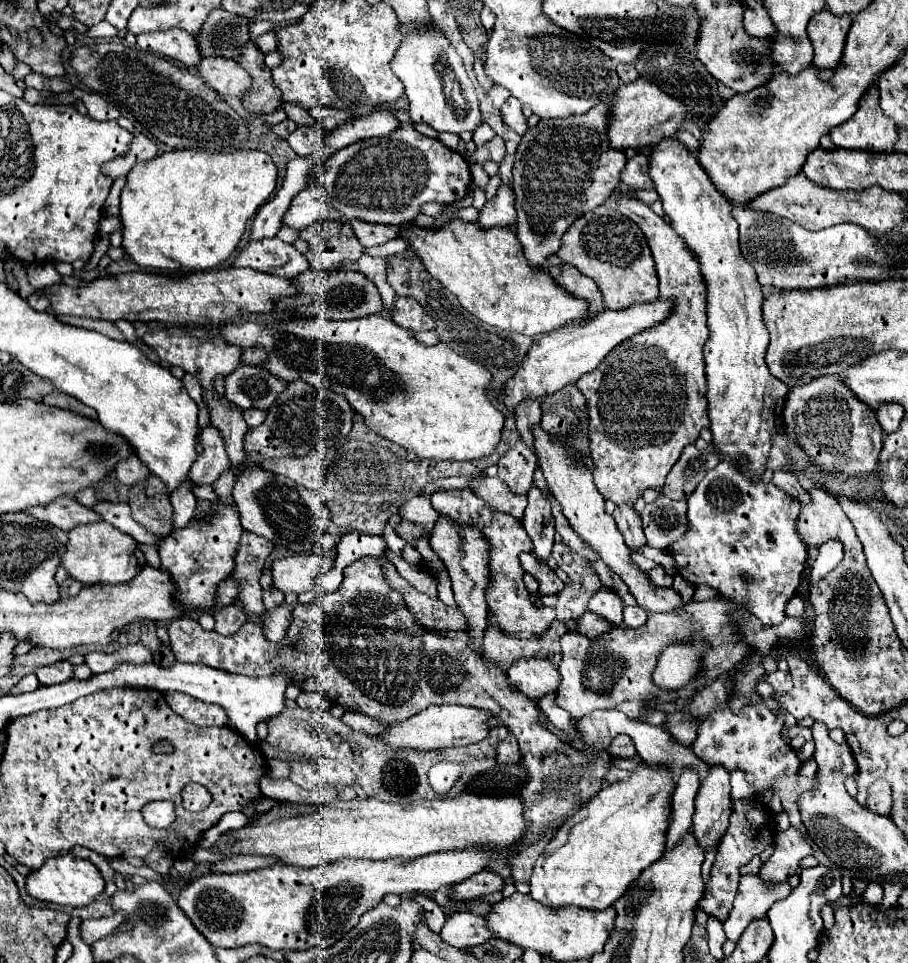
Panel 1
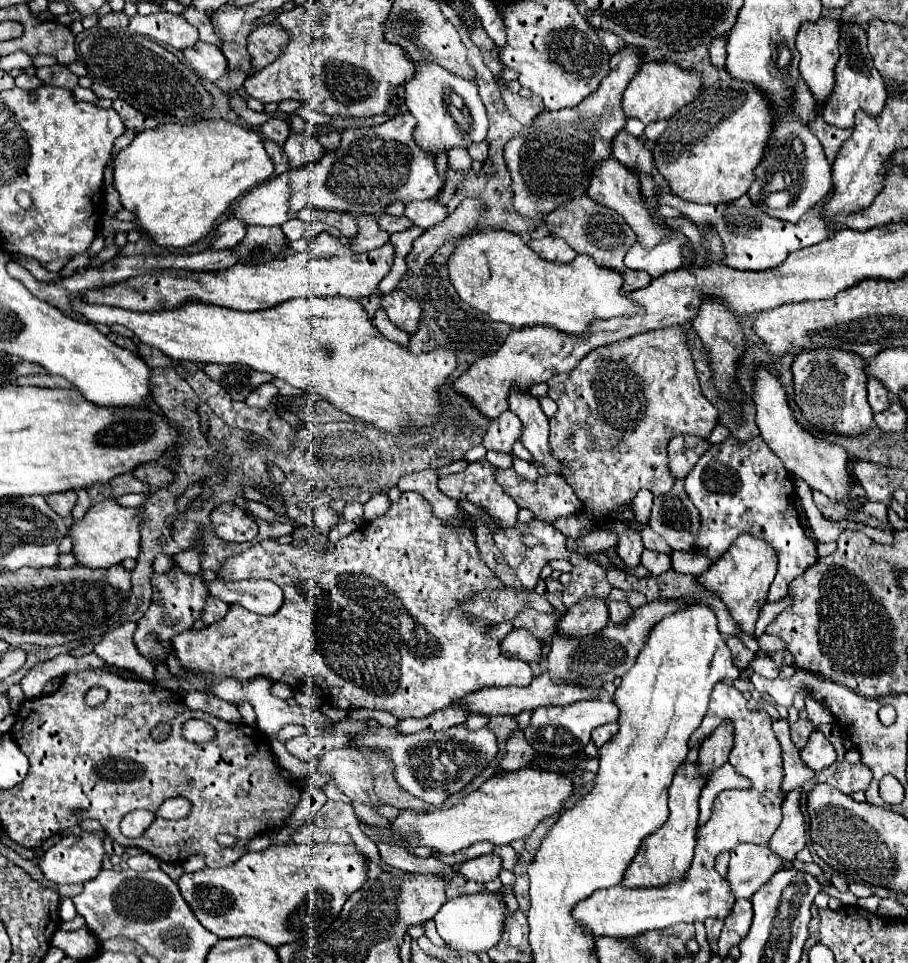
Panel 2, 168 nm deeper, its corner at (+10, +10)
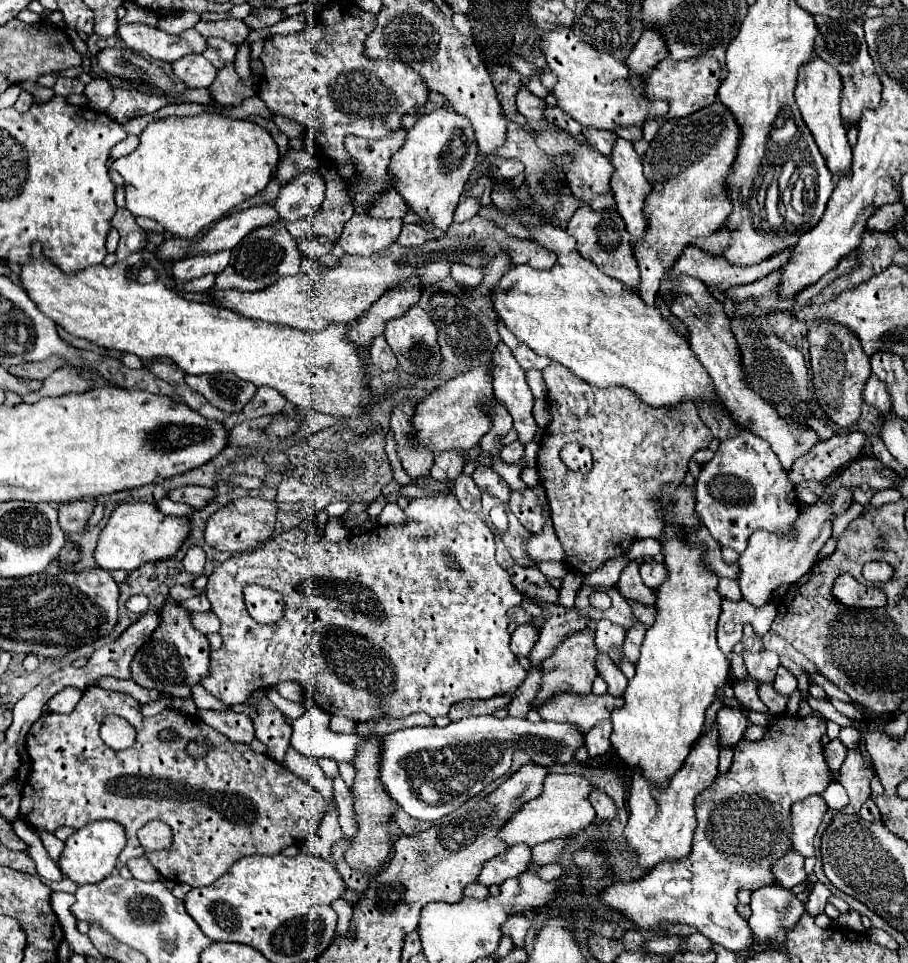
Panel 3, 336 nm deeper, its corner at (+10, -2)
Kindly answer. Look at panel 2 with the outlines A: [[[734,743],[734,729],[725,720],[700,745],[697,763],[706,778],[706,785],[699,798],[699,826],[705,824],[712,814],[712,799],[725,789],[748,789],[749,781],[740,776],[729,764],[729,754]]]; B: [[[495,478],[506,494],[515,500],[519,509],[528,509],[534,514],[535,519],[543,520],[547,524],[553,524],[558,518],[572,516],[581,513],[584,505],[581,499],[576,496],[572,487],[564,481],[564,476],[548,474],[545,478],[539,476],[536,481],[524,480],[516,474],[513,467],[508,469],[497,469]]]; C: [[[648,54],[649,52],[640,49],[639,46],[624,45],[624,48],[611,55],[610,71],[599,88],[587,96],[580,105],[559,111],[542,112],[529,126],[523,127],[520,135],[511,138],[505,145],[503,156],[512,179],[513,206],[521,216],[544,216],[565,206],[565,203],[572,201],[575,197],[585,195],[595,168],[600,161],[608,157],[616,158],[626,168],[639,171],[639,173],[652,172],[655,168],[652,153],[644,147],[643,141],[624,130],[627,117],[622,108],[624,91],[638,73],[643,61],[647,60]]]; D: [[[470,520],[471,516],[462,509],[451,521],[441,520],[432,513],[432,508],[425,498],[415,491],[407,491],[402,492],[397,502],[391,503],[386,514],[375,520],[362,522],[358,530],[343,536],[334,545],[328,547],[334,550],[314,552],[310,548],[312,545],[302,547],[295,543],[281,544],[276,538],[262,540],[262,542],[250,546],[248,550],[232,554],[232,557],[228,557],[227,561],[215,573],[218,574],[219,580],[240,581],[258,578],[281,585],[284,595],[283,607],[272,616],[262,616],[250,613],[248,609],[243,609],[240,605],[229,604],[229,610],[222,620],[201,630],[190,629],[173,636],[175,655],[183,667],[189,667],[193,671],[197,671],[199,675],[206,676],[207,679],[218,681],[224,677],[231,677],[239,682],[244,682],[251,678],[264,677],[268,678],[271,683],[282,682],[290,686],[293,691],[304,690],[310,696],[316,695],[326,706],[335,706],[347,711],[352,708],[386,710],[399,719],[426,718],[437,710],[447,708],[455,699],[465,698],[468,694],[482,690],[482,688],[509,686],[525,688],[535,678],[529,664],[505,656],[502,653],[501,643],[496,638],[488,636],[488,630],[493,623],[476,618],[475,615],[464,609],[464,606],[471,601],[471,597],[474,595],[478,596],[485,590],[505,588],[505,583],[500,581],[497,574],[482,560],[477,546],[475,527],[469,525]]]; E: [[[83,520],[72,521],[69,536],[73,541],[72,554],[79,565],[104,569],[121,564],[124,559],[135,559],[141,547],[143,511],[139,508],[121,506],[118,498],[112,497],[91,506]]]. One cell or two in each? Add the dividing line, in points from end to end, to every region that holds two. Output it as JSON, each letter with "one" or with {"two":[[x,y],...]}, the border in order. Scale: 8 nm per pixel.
{"A":{"two":[[728,761],[718,767],[709,776],[707,781]]},"B":"one","C":{"two":[[623,129],[614,137],[610,144],[611,156]]},"D":"one","E":"one"}

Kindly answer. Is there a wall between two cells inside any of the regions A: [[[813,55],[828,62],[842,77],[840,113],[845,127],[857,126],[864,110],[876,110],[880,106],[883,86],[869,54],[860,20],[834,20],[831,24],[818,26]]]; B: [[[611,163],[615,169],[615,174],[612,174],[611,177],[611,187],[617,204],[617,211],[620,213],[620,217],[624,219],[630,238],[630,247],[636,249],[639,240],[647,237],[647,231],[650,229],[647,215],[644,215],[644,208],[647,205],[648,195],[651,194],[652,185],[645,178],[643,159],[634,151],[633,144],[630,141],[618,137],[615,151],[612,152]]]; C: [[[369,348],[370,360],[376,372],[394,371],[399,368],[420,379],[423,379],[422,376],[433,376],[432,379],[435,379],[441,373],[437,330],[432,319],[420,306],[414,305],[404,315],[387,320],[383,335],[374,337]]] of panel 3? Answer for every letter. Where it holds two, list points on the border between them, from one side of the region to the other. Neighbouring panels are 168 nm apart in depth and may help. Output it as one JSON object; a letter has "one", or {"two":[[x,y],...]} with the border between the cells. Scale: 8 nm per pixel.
{"A":"one","B":"one","C":{"two":[[383,334],[388,347],[395,355],[399,367]]}}

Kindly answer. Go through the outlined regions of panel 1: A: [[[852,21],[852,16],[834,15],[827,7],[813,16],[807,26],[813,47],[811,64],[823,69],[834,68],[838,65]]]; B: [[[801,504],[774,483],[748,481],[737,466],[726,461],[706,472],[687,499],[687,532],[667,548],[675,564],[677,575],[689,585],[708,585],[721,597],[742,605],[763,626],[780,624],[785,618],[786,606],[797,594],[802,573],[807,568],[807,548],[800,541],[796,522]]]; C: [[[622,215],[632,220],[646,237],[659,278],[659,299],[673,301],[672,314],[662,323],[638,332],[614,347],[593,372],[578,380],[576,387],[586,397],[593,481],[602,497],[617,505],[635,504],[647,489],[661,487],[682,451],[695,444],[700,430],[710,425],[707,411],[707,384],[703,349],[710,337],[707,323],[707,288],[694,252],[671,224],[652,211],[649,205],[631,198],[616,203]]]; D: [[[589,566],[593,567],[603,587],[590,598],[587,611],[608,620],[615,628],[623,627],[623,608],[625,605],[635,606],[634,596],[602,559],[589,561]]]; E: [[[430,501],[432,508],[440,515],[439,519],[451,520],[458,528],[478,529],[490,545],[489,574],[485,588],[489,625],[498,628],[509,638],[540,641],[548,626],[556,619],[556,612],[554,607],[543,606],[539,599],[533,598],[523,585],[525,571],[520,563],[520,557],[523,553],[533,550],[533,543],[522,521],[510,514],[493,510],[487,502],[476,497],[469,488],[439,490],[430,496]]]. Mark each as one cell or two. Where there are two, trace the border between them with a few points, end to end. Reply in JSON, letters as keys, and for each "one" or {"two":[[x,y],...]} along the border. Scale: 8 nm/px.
{"A":"one","B":"one","C":"one","D":{"two":[[603,586],[606,585],[612,588],[625,604]]},"E":"one"}

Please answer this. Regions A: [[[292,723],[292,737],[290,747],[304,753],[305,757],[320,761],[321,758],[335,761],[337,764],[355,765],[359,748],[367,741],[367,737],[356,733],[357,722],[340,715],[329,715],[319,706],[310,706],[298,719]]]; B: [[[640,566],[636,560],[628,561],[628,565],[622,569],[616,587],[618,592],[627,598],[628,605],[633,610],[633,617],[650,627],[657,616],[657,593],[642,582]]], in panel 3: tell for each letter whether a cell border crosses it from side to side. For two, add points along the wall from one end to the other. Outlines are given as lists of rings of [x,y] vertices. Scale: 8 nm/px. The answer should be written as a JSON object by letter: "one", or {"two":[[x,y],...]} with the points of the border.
{"A":{"two":[[331,715],[329,726],[332,730],[355,733]]},"B":{"two":[[627,599],[635,599],[642,603],[654,605]]}}

